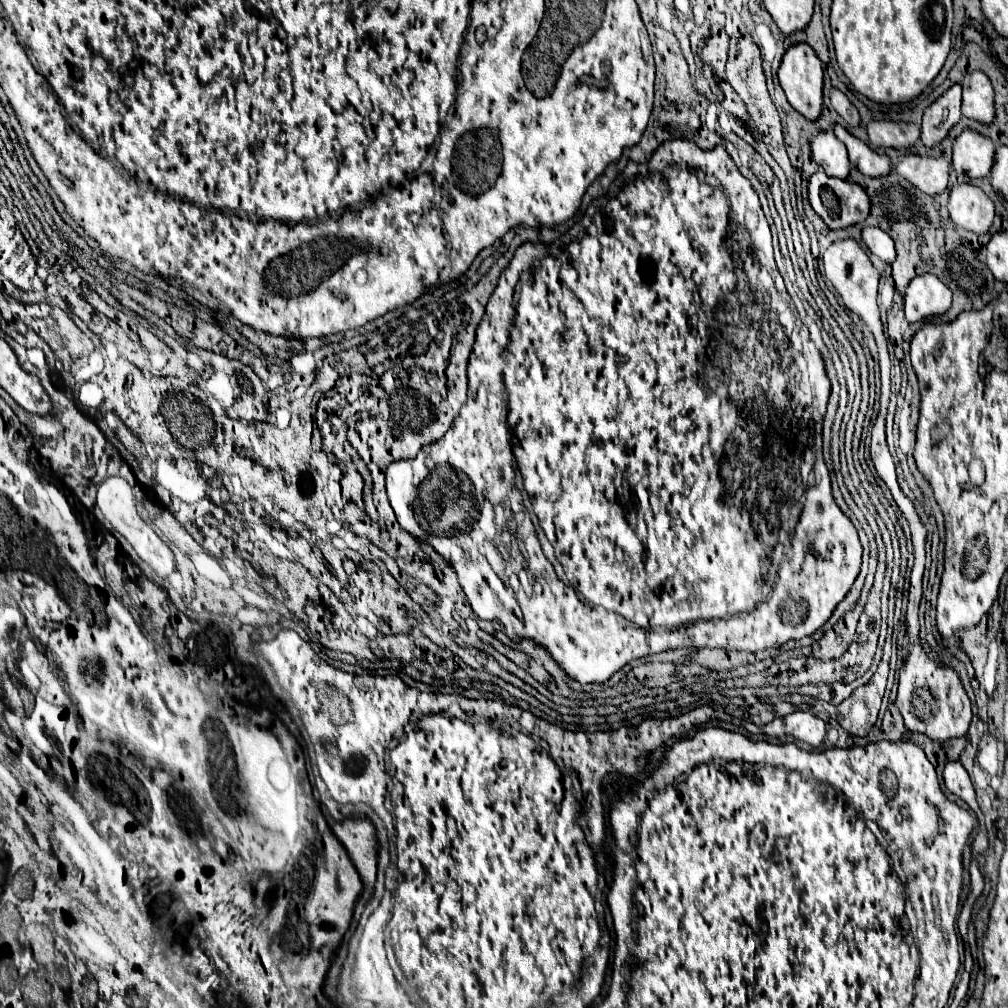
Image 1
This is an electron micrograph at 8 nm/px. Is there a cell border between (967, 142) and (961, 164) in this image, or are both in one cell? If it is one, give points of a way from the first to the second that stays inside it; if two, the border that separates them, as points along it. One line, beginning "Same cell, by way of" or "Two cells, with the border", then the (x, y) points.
Same cell, by way of (969, 153)

